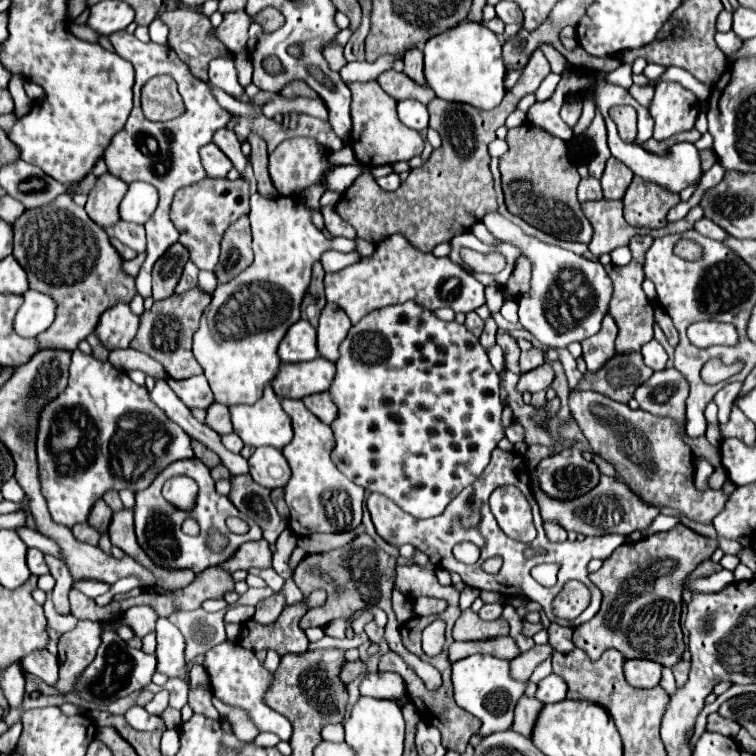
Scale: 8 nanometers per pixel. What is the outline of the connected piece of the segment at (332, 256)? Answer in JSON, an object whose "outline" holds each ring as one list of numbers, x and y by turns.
{"outline":[[329,250,329,252,325,252,323,256,321,256,321,264,323,264,323,268,325,268,325,272,335,272,335,270,341,270,341,268,345,268,345,266,349,266,349,264,353,264,353,262,357,262,357,260,361,260,361,256,359,256,359,252,337,252,337,250]]}

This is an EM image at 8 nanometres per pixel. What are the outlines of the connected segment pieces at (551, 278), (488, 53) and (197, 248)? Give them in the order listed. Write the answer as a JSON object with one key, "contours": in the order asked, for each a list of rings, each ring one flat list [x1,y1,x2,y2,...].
{"contours":[[[501,214,485,218,483,222,495,238,521,248,521,256,531,262,531,286,519,296,519,322,525,330,549,348,565,348,571,342,581,342,599,332,613,294,613,284,599,260,587,260,565,248,527,236]],[[457,24,449,32,437,34,425,42,425,78,433,92,447,102,471,104,479,110,493,110,505,96,505,66,501,60,501,42,481,24]],[[205,178,201,184,191,184,189,188,177,190,171,204,171,220,179,230,179,242,189,250,191,262,199,270,213,270,219,258,219,242,235,220,249,216,249,182,245,178]]]}

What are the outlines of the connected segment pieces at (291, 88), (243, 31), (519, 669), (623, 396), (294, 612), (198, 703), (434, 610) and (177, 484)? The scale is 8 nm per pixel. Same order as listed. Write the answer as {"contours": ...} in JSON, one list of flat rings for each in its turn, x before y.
{"contours":[[[295,80,287,84,287,86,285,86,285,88,283,88,283,90,280,92,280,94,286,98,293,98,297,96,319,98,318,94,315,94,315,92,313,92,313,90,311,90,311,88,309,88,309,86,307,86,307,84,301,80]],[[245,10,229,12,223,16,223,22,219,28,215,28,215,36,231,50,231,52,243,52,247,48,247,30,251,26,251,18,245,14]],[[545,644,545,646,535,646,535,648,531,648,529,652,519,654,517,658,513,658,513,660,509,662,511,676,517,678,517,680,521,680,521,682,527,682,529,676,533,674,533,670,535,670,547,656,551,656,551,654,553,654,553,648,551,648,549,644]],[[639,352,617,354,607,360,597,372,585,372,575,390,593,390,627,404,633,398,635,388,649,380,651,374,653,370,645,366]],[[315,590,313,594,303,598,299,604,285,606,281,616,273,624,265,626,255,620,245,622,241,628,239,644,253,652,275,650,279,656,303,654,309,646,309,640,305,632,299,628,299,620,309,608,315,608,325,600,327,600,327,594,323,590]],[[189,684,189,700,187,700,187,704,191,706,191,710,193,710,193,712,199,712,199,714,203,714,203,716,221,720,223,726,225,726,225,730,231,732,231,726,225,724,225,720,219,716,219,712,217,712,215,706,211,704,211,698,213,698,213,694,211,694,209,688,203,688,203,686,197,686,197,688,195,688,195,686]],[[417,598,415,600,415,606,413,606,413,612,417,614,417,616,429,616,429,614,439,614,439,612,443,612,447,608,447,604,445,604,445,600,437,599,437,598]],[[175,476,165,482,163,486,163,496,167,502,171,502,175,508,187,510,195,504,197,500,198,486,196,482,191,482,185,476]]]}

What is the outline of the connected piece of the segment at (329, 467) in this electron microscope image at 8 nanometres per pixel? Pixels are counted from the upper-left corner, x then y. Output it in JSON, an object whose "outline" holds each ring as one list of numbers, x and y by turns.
{"outline":[[281,400,283,410,289,414,293,424,293,440,283,448,283,456,291,466,291,480,287,482,285,502,289,506,289,528,297,536,309,536,313,532,353,532,361,526,361,508,365,490,347,480,331,462,329,454,335,446,331,426,323,424,313,416,301,400]]}

